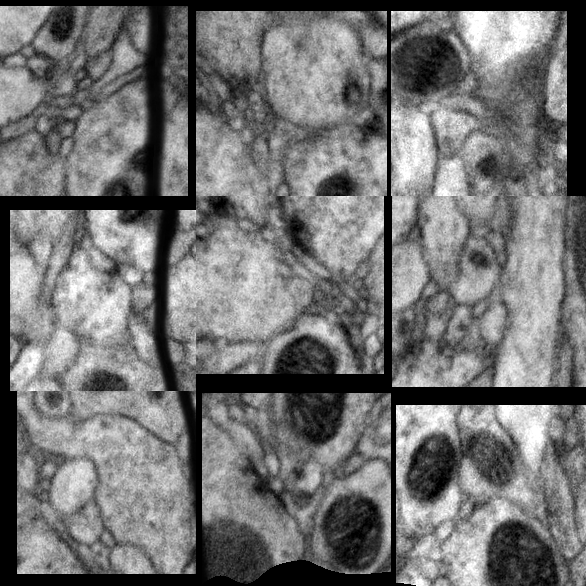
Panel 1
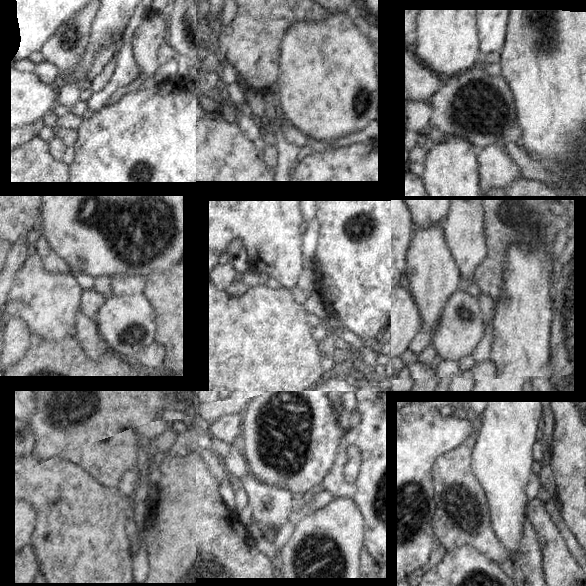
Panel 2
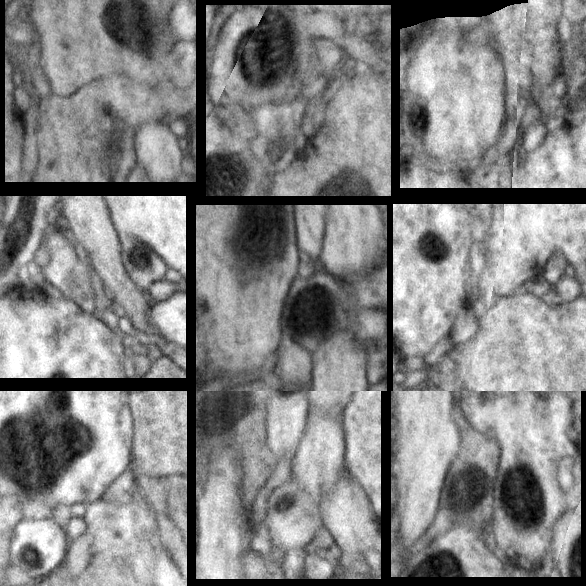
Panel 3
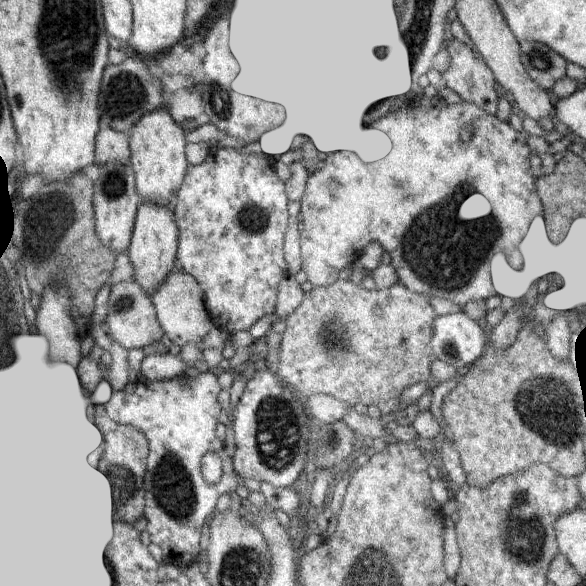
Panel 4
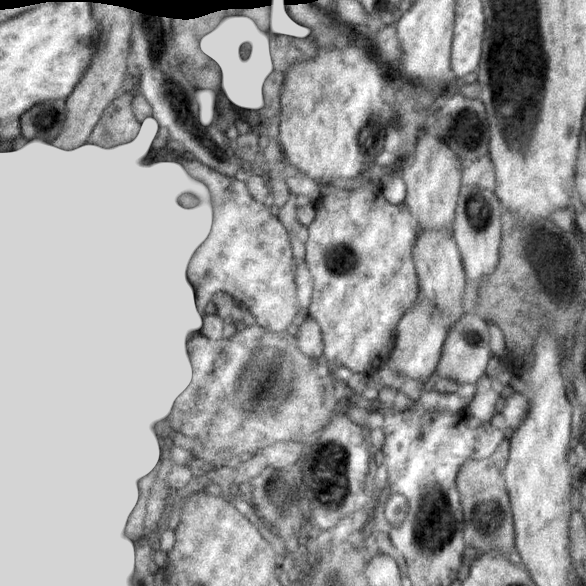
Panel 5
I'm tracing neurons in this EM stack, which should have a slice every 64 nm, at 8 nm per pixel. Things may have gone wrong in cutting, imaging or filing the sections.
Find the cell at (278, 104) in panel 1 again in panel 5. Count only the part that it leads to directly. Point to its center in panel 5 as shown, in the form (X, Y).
(333, 116)

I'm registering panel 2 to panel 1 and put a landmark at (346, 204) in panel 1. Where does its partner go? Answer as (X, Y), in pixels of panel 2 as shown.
(372, 269)

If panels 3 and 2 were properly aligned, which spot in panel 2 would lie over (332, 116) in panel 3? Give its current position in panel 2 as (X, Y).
(216, 491)

